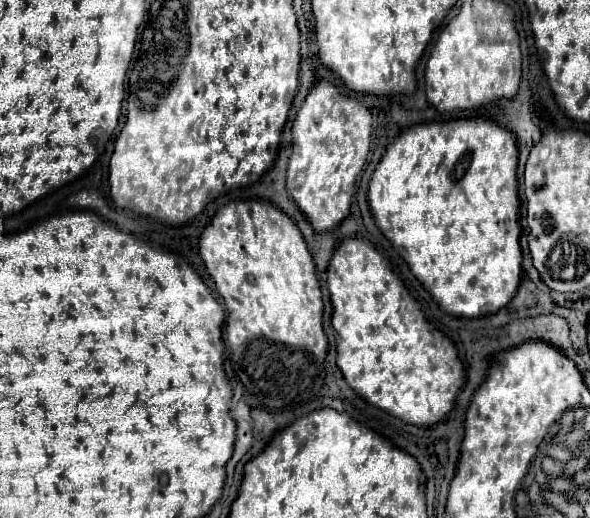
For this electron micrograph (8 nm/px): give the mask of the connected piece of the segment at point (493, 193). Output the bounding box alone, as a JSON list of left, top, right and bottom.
[369,117,521,317]

